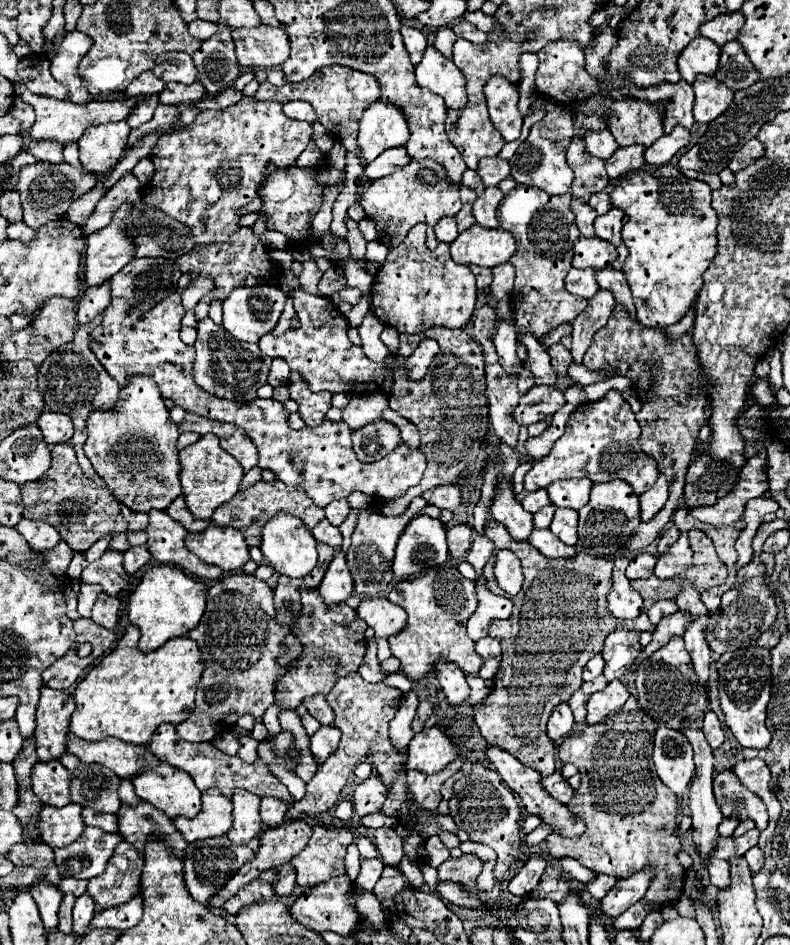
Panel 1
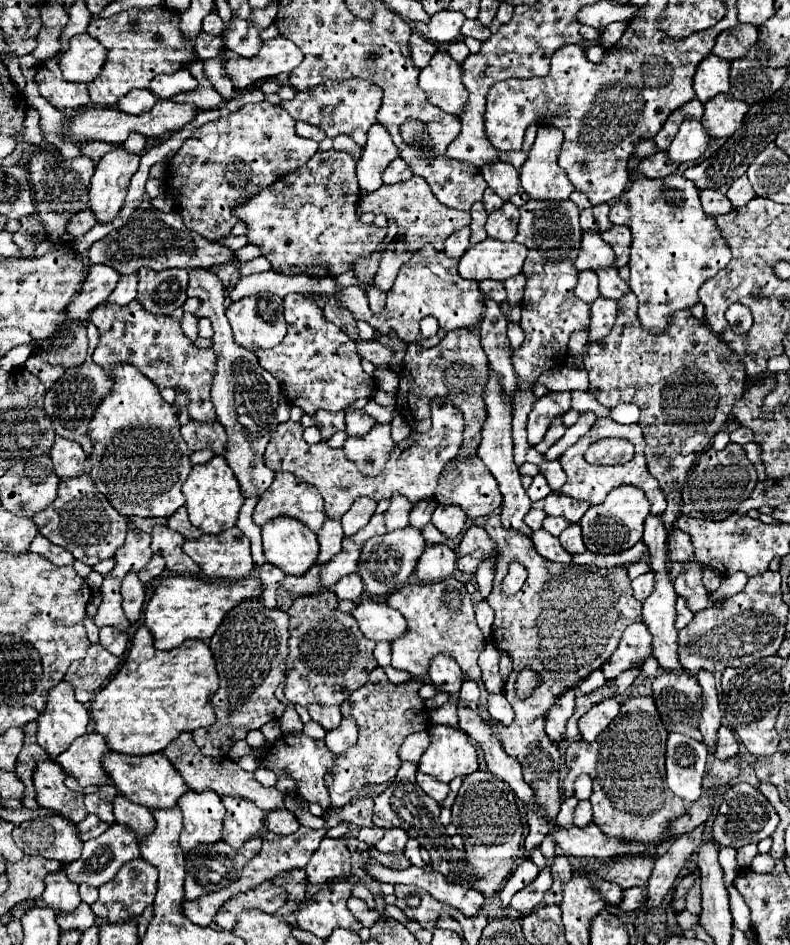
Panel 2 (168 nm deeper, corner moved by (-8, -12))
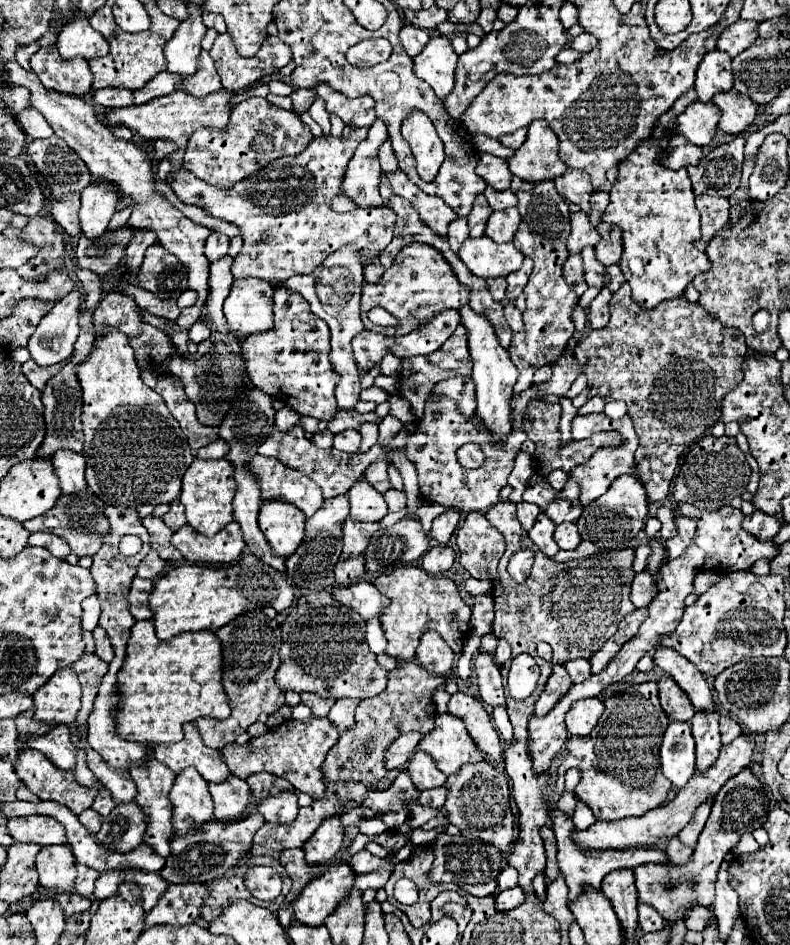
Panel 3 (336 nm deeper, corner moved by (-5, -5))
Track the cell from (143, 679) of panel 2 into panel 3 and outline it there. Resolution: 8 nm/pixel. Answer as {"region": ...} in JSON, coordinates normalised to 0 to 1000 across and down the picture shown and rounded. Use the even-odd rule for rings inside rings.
{"region":[[[173,657],[166,666],[166,676],[161,683],[158,704],[151,710],[151,731],[156,748],[148,752],[148,776],[161,784],[173,784],[184,788],[199,786],[222,786],[232,780],[232,765],[249,763],[252,759],[270,759],[270,761],[287,761],[290,740],[282,731],[280,723],[282,712],[282,693],[280,693],[280,678],[267,668],[249,668],[249,670],[229,670],[222,676],[204,678],[196,672],[194,657]]]}

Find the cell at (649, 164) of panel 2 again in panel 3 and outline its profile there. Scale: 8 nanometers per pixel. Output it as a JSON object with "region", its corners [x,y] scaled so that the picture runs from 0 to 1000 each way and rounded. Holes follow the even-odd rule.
{"region":[[[852,143],[852,147],[847,149],[844,166],[842,166],[844,177],[862,179],[862,177],[872,177],[872,175],[885,175],[887,168],[890,168],[887,156],[875,153],[872,149],[865,149],[865,145],[859,145],[859,143]]]}

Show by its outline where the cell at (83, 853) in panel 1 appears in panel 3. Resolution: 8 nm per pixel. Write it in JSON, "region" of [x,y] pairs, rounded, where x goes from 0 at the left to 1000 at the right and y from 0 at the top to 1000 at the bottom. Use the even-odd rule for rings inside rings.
{"region":[[[151,850],[130,869],[123,890],[153,903],[161,903],[181,892],[181,881],[186,879],[186,867],[181,856],[166,850]]]}

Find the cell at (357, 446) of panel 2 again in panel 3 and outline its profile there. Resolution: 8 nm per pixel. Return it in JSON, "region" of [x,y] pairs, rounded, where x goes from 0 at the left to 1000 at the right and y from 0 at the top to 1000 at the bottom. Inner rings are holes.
{"region":[[[447,454],[427,458],[424,467],[422,467],[424,475],[439,477],[439,479],[452,479],[454,471],[457,471],[457,460],[454,460],[454,456],[447,456]]]}

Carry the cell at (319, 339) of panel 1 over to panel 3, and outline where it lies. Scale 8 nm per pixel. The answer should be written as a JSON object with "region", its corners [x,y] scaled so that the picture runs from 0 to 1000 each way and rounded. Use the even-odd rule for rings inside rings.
{"region":[[[351,304],[346,310],[346,340],[348,344],[338,352],[323,352],[305,361],[305,374],[308,374],[318,405],[325,407],[333,416],[361,424],[361,429],[366,429],[384,441],[399,441],[401,446],[419,446],[419,441],[424,441],[424,437],[429,435],[429,429],[424,424],[424,407],[429,399],[419,390],[419,384],[414,378],[416,348],[411,340],[394,331],[391,321],[384,316],[384,312],[366,308],[361,304]]]}

